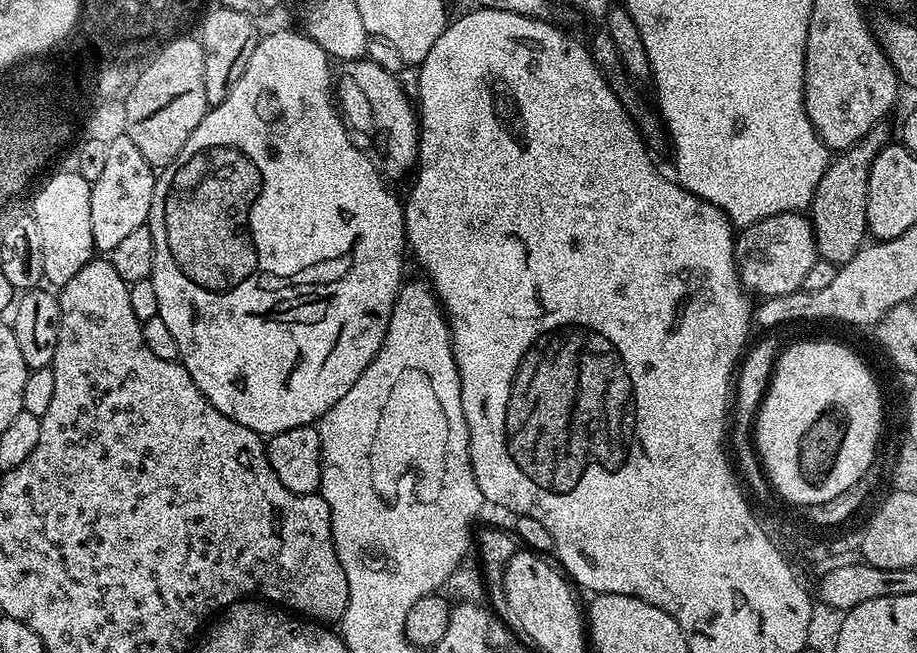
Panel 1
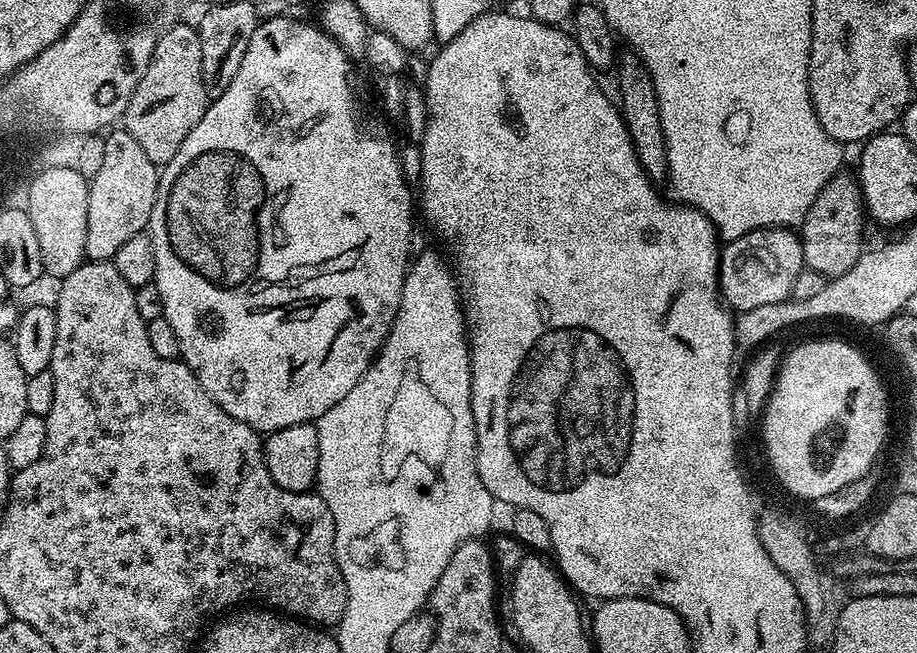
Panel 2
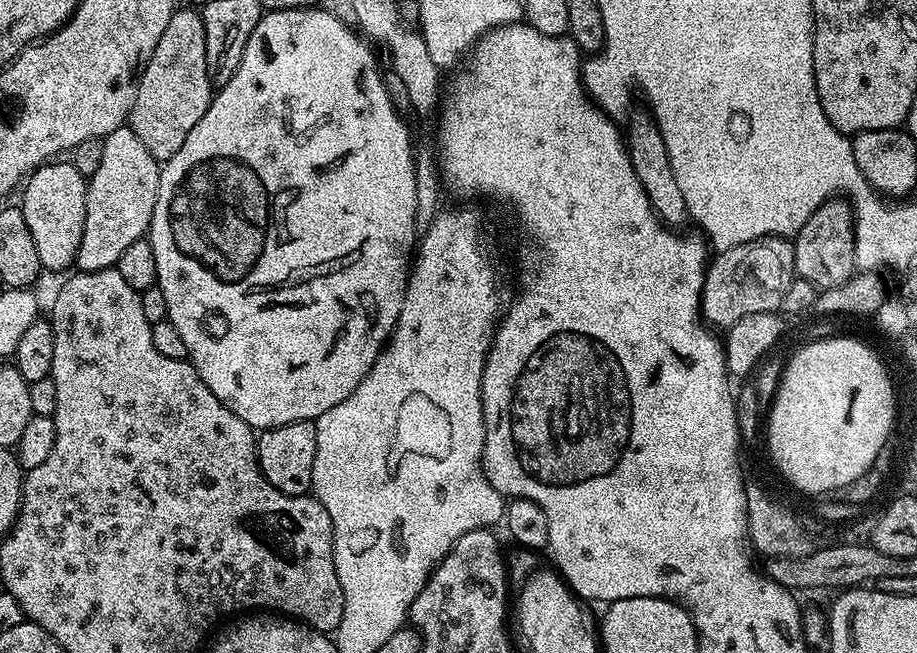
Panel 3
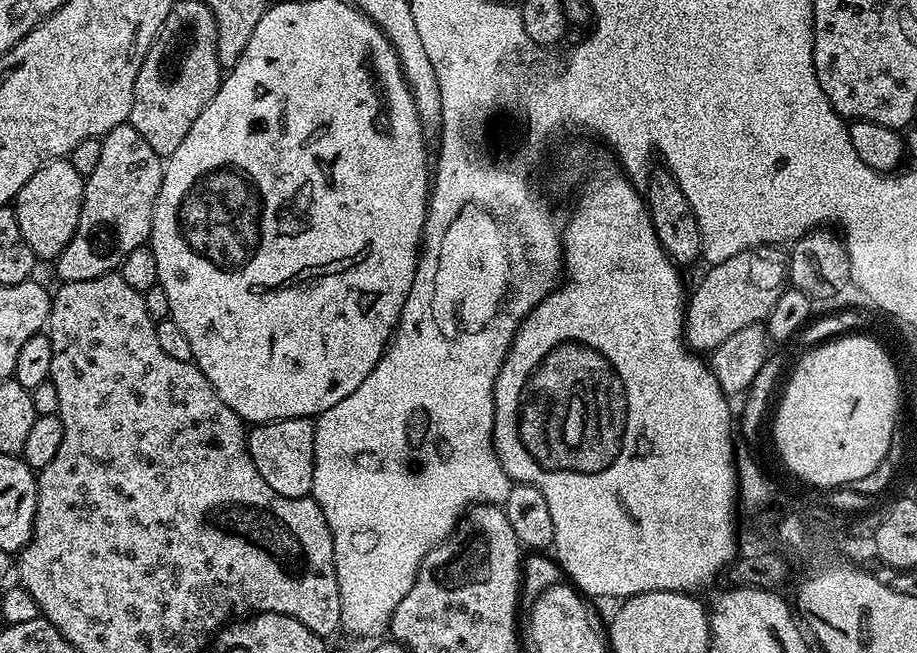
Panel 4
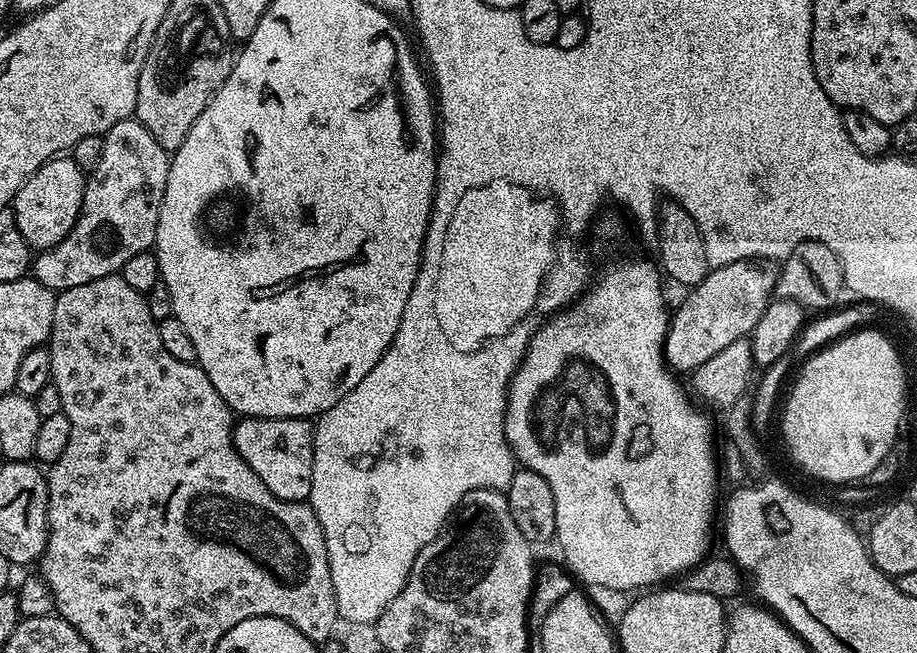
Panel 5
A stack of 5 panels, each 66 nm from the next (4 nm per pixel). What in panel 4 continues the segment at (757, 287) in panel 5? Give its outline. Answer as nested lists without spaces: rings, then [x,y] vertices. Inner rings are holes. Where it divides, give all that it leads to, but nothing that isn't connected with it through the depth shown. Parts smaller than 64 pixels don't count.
[[[776,246],[747,248],[742,254],[734,254],[734,258],[713,263],[716,265],[701,278],[693,292],[691,289],[686,300],[684,339],[687,347],[698,354],[708,354],[713,348],[722,346],[734,330],[767,321],[788,275],[785,253],[780,252],[783,251]]]

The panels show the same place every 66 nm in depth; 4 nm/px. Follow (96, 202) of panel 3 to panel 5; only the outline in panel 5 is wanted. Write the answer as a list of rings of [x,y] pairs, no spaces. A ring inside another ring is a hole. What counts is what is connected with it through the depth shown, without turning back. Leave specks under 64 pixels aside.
[[[135,118],[118,121],[103,137],[102,158],[98,158],[98,166],[87,177],[82,210],[70,234],[66,234],[62,242],[37,255],[34,260],[34,279],[57,294],[74,286],[86,286],[86,282],[94,282],[98,278],[117,275],[120,267],[130,262],[134,254],[149,251],[156,242],[160,207],[166,194],[169,153],[158,146],[158,142],[154,142],[154,134],[150,134],[150,130],[146,130],[146,126],[142,126]]]

